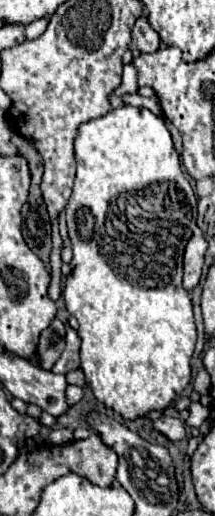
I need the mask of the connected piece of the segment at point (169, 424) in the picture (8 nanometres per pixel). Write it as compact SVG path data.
M163 416L159 420L153 420L153 426L155 426L157 432L161 432L163 436L167 436L173 442L183 440L187 436L185 424L179 418L175 418L175 416Z

